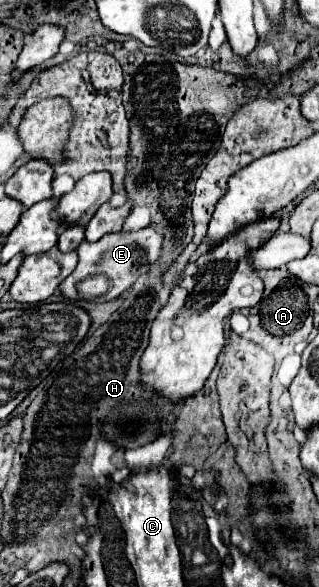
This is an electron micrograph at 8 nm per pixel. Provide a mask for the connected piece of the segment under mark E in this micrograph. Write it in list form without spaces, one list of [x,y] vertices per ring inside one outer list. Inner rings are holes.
[[[147,225],[139,231],[119,231],[119,233],[107,233],[105,237],[101,237],[95,243],[83,241],[77,247],[79,253],[79,263],[75,267],[75,271],[61,283],[61,291],[67,299],[77,301],[81,299],[81,293],[77,291],[77,283],[91,277],[91,275],[105,275],[109,279],[109,291],[105,295],[99,297],[99,301],[111,301],[117,299],[125,289],[129,289],[141,275],[145,275],[149,271],[149,267],[159,259],[161,255],[161,247],[163,247],[163,233],[159,233],[153,225]]]

